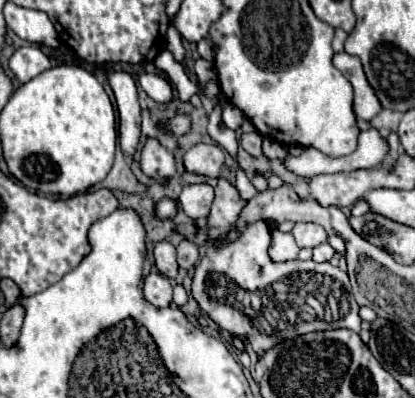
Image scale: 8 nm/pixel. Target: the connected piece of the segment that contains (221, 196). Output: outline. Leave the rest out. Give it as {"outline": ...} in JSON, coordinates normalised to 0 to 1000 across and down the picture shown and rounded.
{"outline":[[[530,445],[501,550],[501,631],[472,666],[463,701],[463,741],[482,776],[535,827],[593,847],[622,882],[752,832],[834,822],[867,837],[863,761],[843,736],[839,691],[795,661],[761,661],[752,651],[660,661],[646,646],[651,580],[641,560],[602,565],[559,611],[540,611],[535,621],[516,616],[564,565],[588,515],[593,505],[578,500],[569,470]]]}

